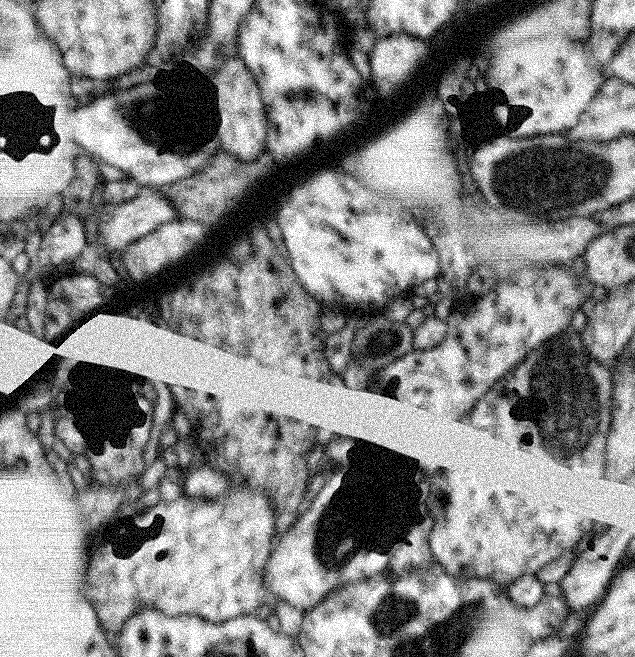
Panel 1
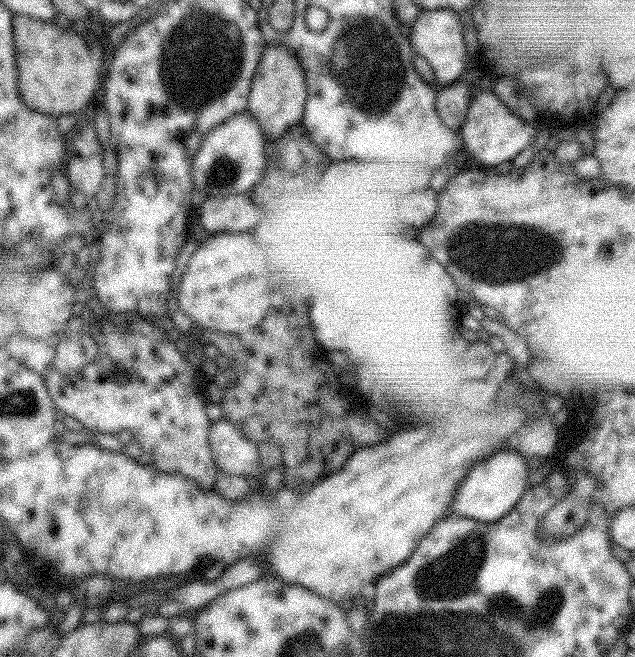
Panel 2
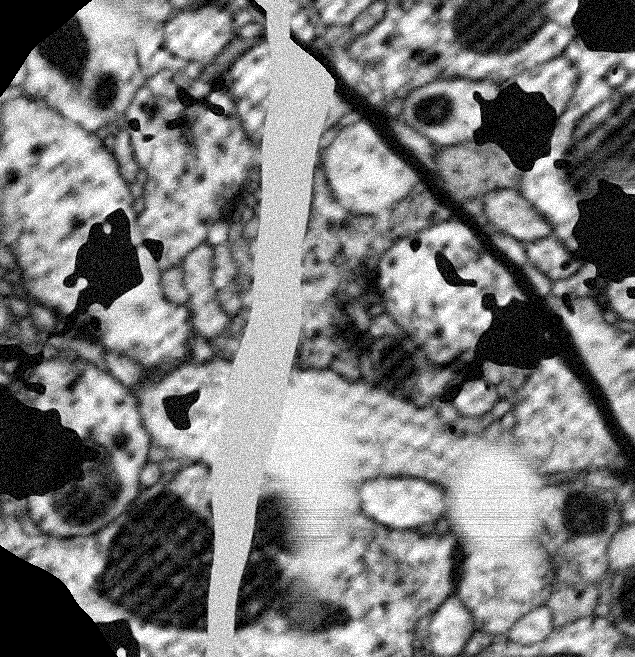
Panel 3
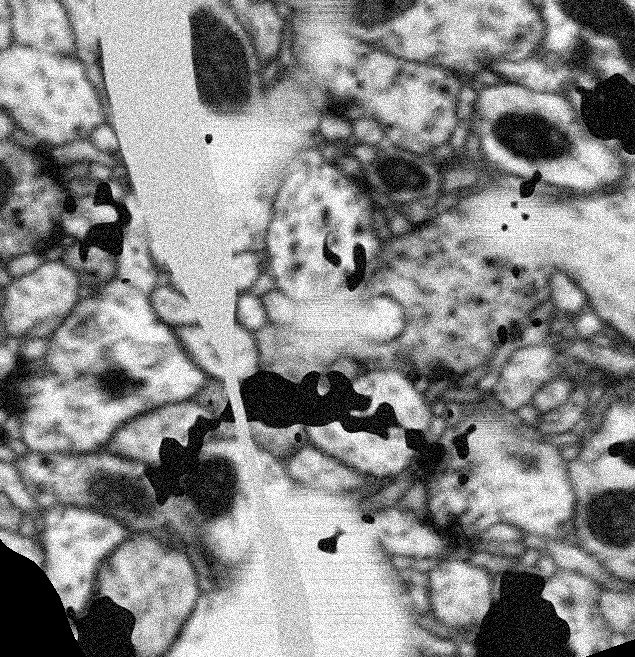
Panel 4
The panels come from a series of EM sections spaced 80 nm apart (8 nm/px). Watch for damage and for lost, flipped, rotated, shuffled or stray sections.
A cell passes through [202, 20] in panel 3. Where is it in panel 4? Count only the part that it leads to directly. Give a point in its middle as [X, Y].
[459, 593]

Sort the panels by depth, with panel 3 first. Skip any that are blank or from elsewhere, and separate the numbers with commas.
3, 2, 4, 1

